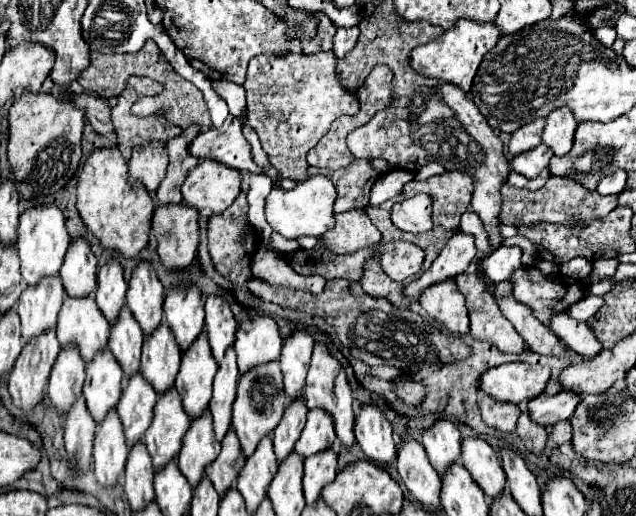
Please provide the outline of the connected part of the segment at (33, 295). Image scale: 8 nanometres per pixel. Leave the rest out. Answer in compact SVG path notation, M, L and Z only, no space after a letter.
M46 277L36 287L26 287L20 295L16 313L22 321L22 341L30 341L46 329L56 327L56 319L66 293L58 277Z

